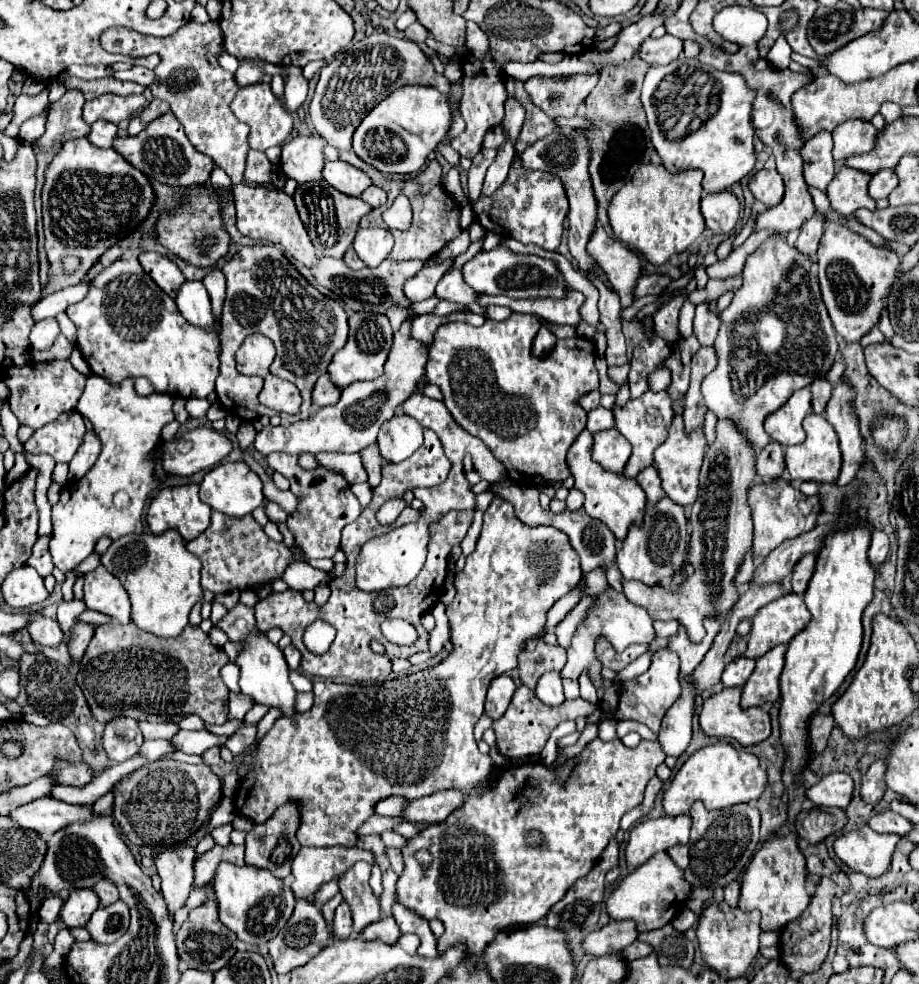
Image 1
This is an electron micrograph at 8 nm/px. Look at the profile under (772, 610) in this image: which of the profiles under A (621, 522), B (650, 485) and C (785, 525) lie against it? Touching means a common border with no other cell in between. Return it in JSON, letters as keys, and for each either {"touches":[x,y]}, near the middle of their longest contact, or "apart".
{"A":"apart","B":"apart","C":"apart"}

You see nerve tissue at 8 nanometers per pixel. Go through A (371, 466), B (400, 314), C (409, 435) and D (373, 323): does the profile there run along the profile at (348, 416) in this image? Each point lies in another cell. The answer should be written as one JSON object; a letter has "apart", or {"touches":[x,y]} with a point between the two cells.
{"A":{"touches":[367,445]},"B":{"touches":[401,324]},"C":{"touches":[383,423]},"D":{"touches":[383,368]}}

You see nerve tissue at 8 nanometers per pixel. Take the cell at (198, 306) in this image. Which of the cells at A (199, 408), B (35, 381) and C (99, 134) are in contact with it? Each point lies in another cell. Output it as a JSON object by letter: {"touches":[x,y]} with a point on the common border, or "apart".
{"A":"apart","B":"apart","C":"apart"}

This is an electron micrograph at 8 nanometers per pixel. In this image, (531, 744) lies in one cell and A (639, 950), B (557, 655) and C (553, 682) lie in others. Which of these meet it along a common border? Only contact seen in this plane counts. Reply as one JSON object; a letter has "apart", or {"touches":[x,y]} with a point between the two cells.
{"A":"apart","B":{"touches":[528,688]},"C":{"touches":[544,703]}}

